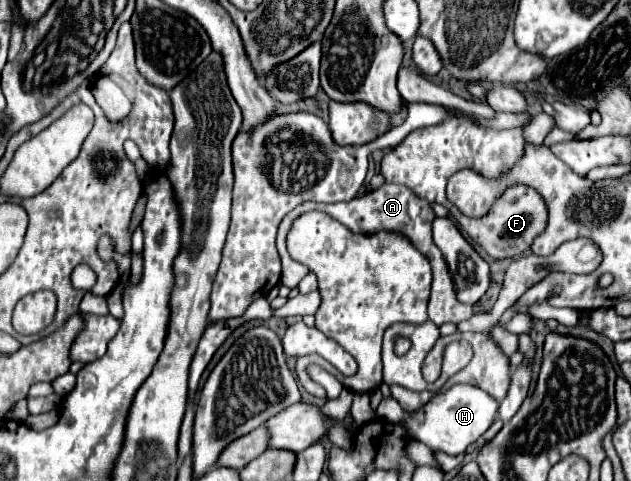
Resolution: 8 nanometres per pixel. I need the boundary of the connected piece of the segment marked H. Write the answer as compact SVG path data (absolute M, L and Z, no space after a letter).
M456 384L446 392L436 394L420 412L404 414L400 404L394 398L382 398L382 402L376 408L376 416L388 422L406 422L410 432L416 436L416 440L424 442L428 448L436 452L444 452L450 456L462 454L470 444L474 444L494 422L498 410L498 402L490 398L480 388L474 388L470 384Z

